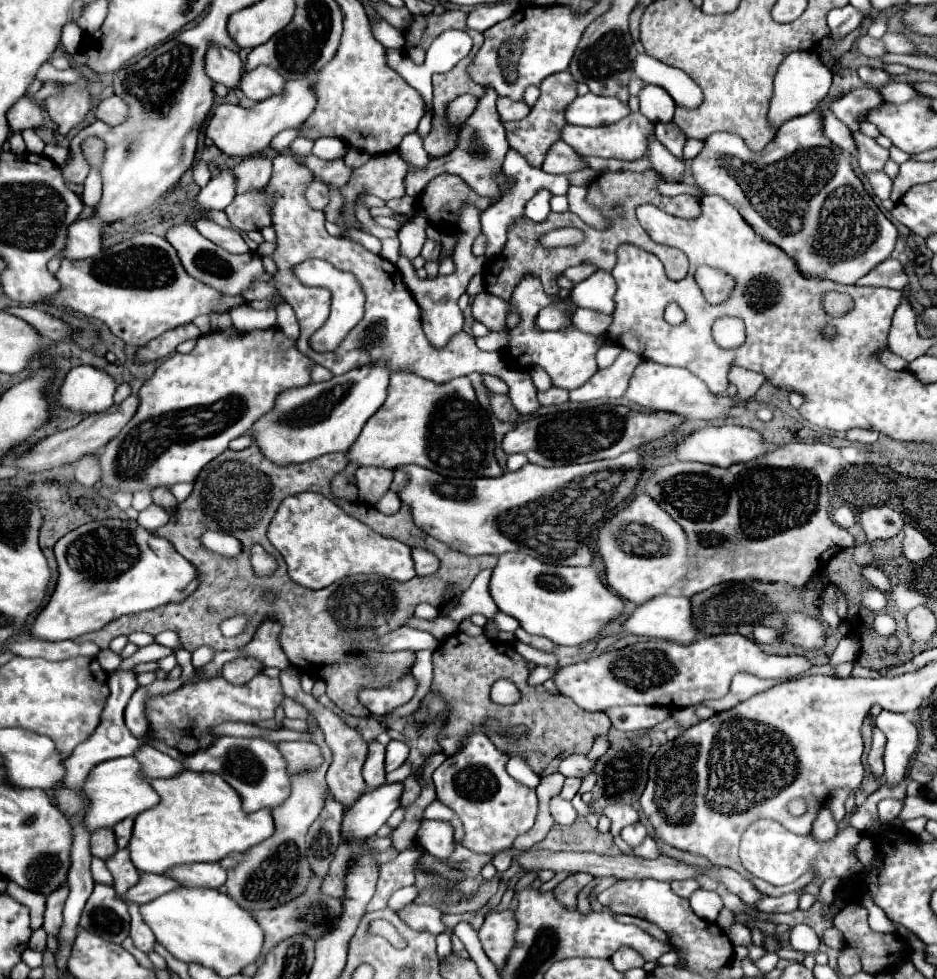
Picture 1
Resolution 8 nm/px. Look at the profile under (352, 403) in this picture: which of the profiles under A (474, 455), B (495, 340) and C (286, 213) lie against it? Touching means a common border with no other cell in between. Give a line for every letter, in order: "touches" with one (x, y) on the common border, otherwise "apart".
A: touches (372, 414)
B: apart
C: touches (364, 366)

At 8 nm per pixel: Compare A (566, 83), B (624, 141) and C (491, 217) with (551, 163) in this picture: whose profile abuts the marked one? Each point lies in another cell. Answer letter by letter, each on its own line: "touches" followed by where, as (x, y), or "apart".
A: touches (547, 151)
B: touches (571, 147)
C: touches (553, 173)

